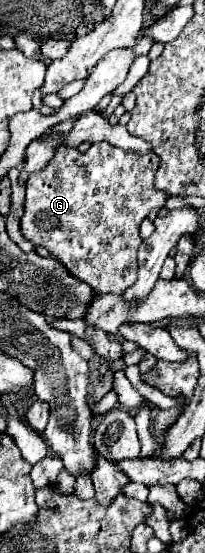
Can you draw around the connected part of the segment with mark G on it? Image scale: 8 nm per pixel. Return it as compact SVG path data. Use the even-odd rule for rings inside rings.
M94 142L86 152L70 146L58 148L54 160L50 160L42 172L34 172L26 182L24 216L20 220L24 238L36 246L48 248L70 274L90 284L98 294L122 294L136 280L136 252L142 244L140 222L152 208L162 208L168 200L164 192L154 188L154 174L158 166L160 156L156 152L126 152L106 142Z

